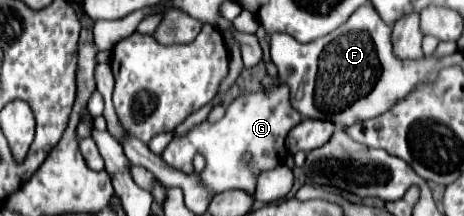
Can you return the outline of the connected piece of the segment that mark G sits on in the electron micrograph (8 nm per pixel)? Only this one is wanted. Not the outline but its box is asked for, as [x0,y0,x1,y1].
[163,83,303,195]

